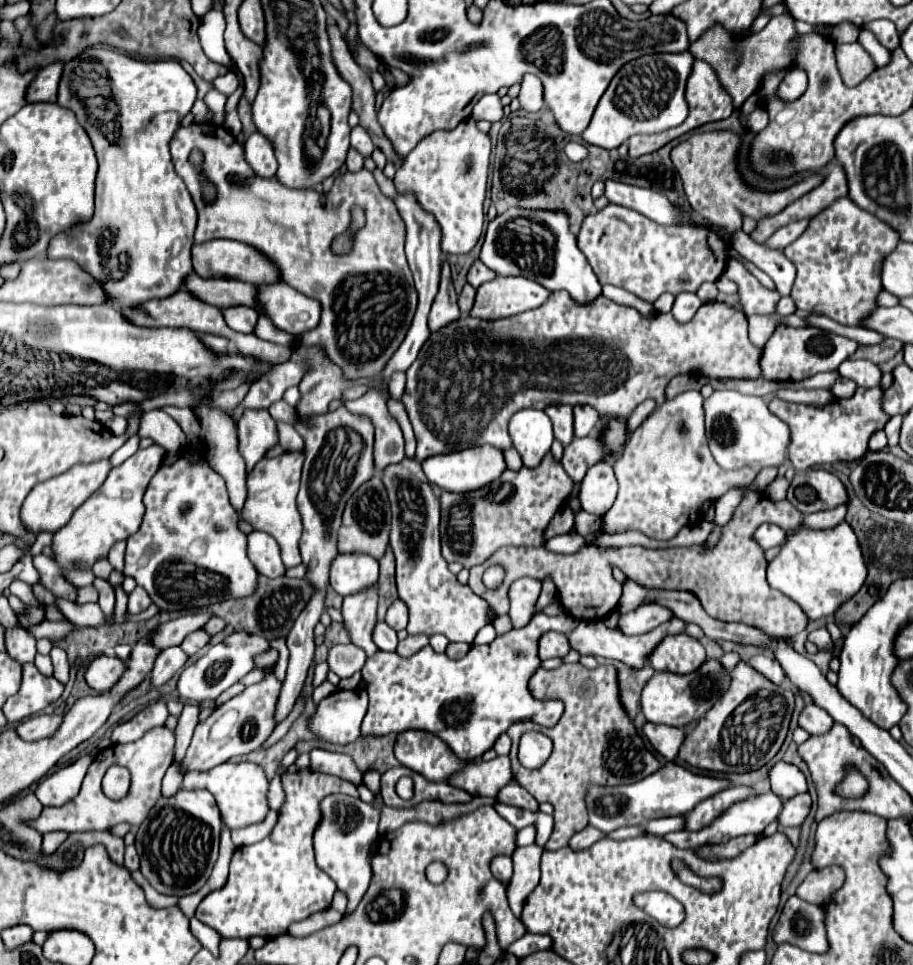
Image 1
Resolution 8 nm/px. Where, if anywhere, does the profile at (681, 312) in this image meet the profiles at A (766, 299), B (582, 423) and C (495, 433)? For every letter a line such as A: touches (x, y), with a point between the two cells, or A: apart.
A: apart
B: apart
C: touches (687, 321)

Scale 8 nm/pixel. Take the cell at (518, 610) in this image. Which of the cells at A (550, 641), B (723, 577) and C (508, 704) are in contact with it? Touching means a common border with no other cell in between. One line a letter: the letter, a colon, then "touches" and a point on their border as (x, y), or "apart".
A: apart
B: touches (514, 582)
C: touches (526, 624)

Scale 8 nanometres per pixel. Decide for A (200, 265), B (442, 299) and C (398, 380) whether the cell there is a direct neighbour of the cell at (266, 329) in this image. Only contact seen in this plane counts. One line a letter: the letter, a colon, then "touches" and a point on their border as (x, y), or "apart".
A: apart
B: apart
C: apart

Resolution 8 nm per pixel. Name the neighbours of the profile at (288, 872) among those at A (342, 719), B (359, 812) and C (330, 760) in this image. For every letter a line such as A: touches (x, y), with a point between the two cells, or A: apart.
A: apart
B: touches (315, 831)
C: touches (335, 776)

